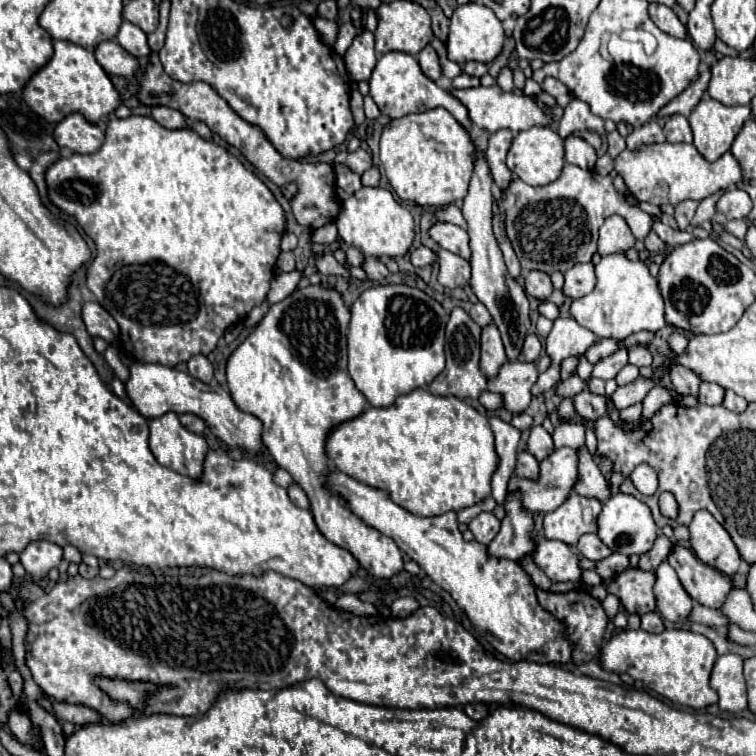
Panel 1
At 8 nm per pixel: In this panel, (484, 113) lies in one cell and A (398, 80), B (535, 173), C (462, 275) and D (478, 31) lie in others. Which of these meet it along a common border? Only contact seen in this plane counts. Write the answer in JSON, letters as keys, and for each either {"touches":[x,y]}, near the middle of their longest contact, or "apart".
{"A":{"touches":[464,105]},"B":{"touches":[531,127]},"C":"apart","D":"apart"}

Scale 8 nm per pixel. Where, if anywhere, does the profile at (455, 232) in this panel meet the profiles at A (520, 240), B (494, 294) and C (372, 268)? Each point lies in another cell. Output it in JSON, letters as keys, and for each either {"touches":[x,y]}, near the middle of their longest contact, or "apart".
{"A":"apart","B":{"touches":[468,244]},"C":"apart"}

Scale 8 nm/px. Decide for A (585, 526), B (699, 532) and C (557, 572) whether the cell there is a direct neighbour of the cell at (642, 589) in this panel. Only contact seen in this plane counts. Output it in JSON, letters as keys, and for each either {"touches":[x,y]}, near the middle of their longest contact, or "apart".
{"A":"apart","B":"apart","C":"apart"}

